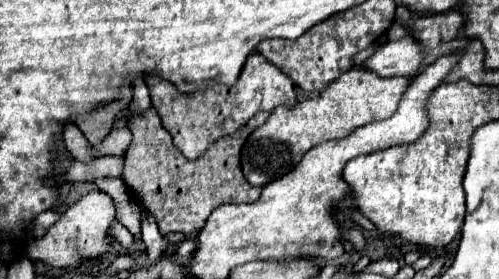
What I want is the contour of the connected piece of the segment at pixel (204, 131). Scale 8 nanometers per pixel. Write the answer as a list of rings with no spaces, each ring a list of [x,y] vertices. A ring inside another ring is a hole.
[[[254,50],[248,56],[236,84],[232,86],[216,84],[186,94],[160,76],[146,74],[144,82],[150,90],[150,98],[154,108],[158,110],[162,126],[172,134],[172,140],[180,148],[180,152],[190,160],[198,158],[220,136],[228,136],[236,132],[236,128],[246,124],[246,120],[252,118],[258,110],[272,112],[280,104],[286,106],[296,104],[296,92],[292,80],[288,80],[288,76],[284,76],[274,64],[264,60],[264,56],[258,50]]]

